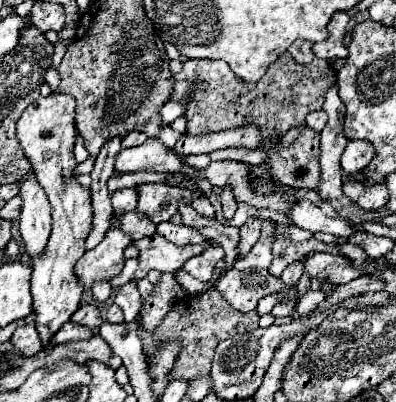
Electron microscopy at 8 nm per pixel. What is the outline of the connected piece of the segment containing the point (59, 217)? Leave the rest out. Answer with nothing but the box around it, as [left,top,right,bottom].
[17,92,93,348]

